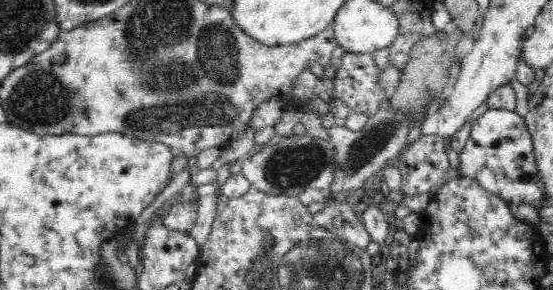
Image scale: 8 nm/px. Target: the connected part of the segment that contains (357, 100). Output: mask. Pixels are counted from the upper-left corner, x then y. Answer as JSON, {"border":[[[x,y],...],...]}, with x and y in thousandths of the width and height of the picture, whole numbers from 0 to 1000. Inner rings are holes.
{"border":[[[622,179],[615,200],[615,228],[606,241],[602,266],[604,331],[622,348],[635,383],[655,386],[662,400],[675,397],[685,369],[685,352],[698,334],[684,286],[687,234],[676,214],[673,190],[637,190]]]}

